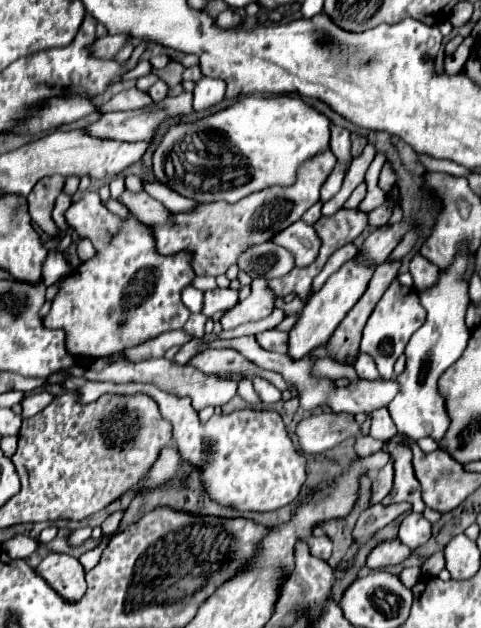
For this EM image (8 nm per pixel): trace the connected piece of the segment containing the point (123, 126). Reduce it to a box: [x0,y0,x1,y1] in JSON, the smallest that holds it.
[86,92,192,142]

